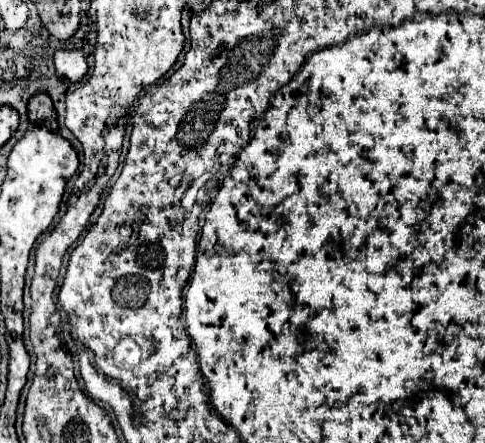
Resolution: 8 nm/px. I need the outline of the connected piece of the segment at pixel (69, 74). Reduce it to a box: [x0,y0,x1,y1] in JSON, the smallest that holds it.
[54,50,88,84]

